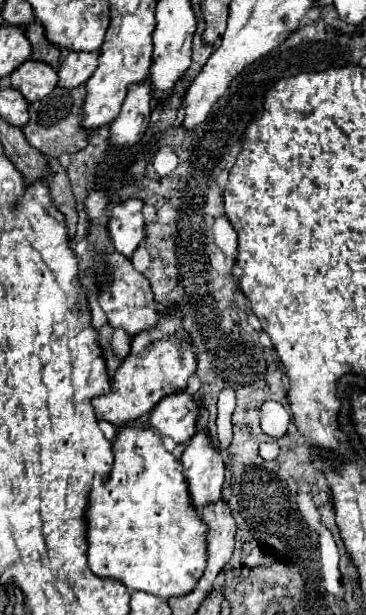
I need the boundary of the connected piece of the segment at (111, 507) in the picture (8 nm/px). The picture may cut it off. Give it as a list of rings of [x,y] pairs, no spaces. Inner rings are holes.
[[[117,428],[113,442],[113,466],[107,480],[95,480],[85,510],[87,558],[93,574],[115,578],[129,590],[143,590],[161,598],[183,596],[197,584],[205,570],[205,532],[207,526],[191,508],[187,482],[179,460],[161,444],[161,436],[151,428]]]

